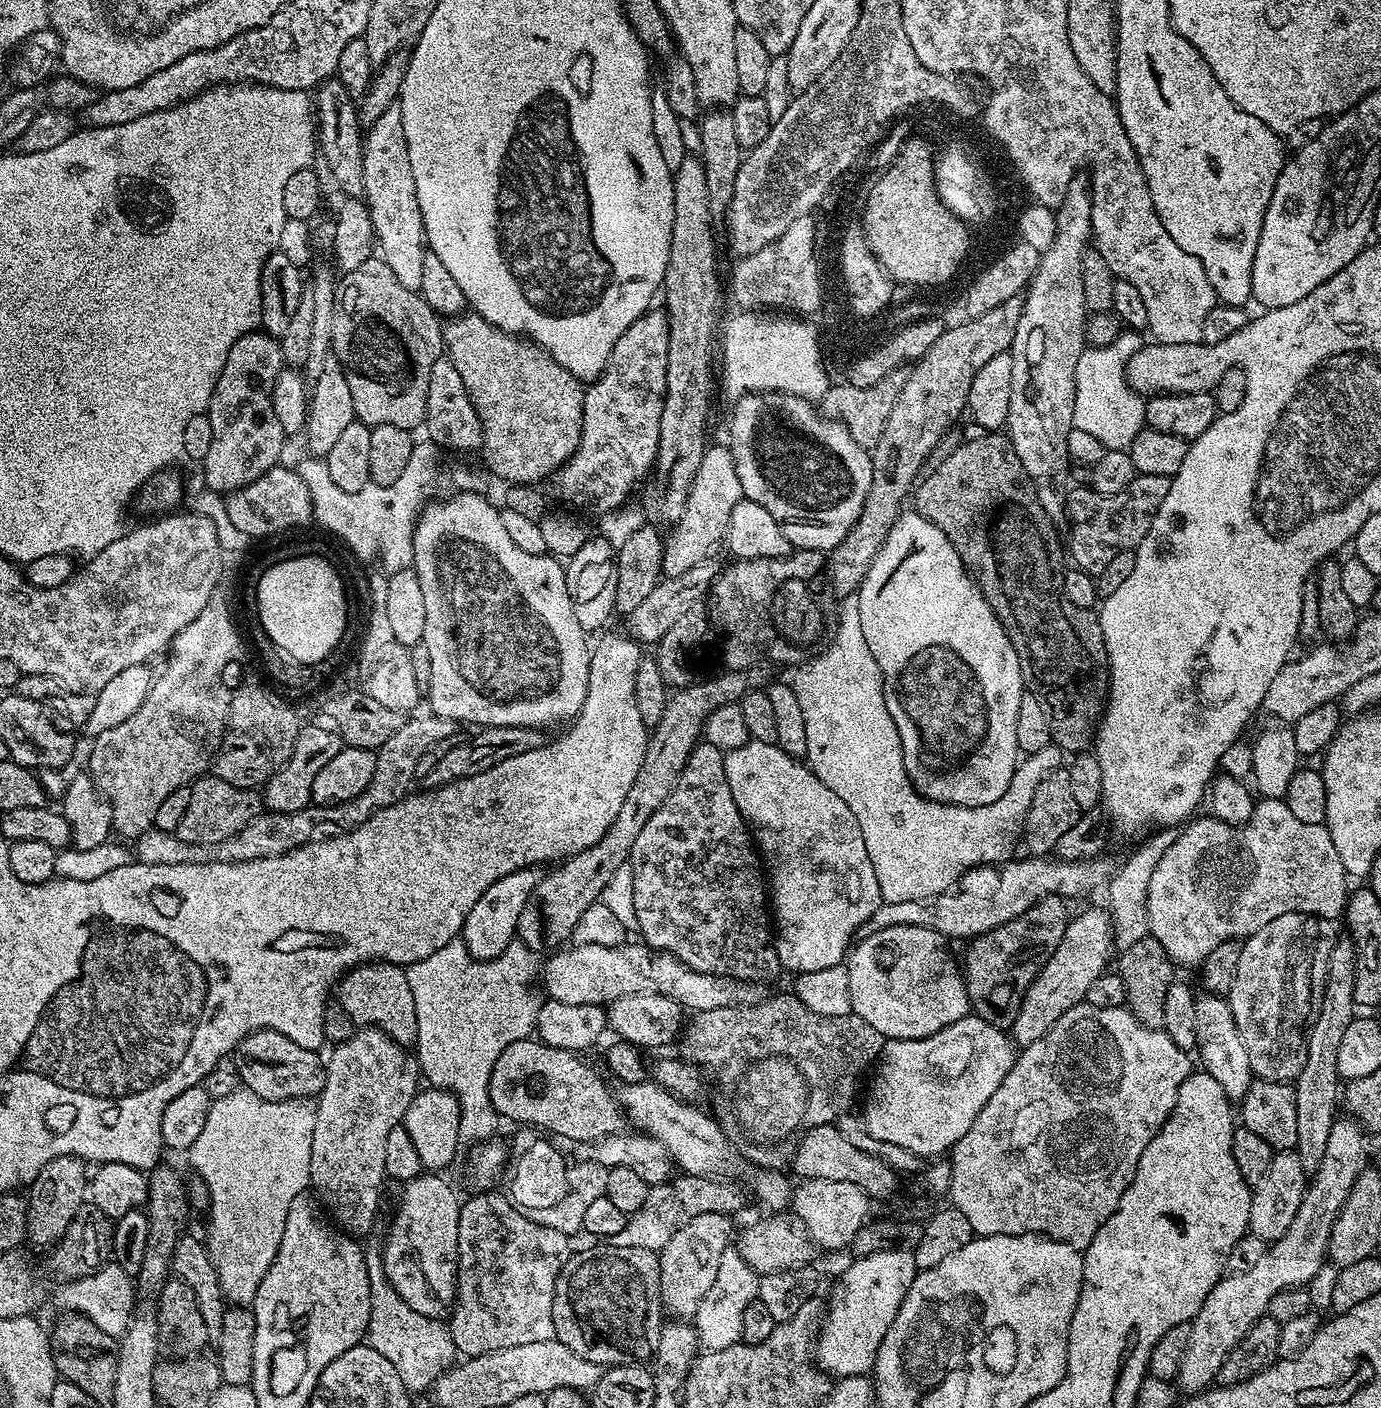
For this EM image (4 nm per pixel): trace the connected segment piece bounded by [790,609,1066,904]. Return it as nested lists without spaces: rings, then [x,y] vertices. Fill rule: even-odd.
[[[839,611],[840,625],[836,628],[836,637],[832,645],[823,652],[817,651],[807,662],[795,669],[796,677],[790,680],[794,694],[798,694],[798,703],[806,721],[806,763],[814,775],[858,818],[862,830],[862,842],[866,842],[866,854],[874,866],[874,875],[878,878],[878,890],[881,901],[910,902],[910,898],[930,898],[949,891],[965,872],[980,866],[980,863],[999,865],[1013,855],[1012,831],[1026,818],[1030,802],[1034,802],[1034,793],[1038,782],[1046,778],[1055,768],[1065,763],[1066,753],[1059,743],[1042,746],[1042,750],[1027,753],[1017,763],[1010,778],[1010,786],[998,802],[990,806],[958,806],[943,804],[937,800],[928,800],[916,791],[910,782],[904,765],[902,742],[898,730],[886,710],[884,697],[884,679],[870,646],[866,646],[866,637],[862,634],[862,622],[858,622],[851,611]]]

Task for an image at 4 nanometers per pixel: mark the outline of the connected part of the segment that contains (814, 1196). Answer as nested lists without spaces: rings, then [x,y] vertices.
[[[814,1178],[801,1179],[799,1183],[790,1196],[791,1215],[800,1221],[817,1249],[847,1249],[866,1222],[870,1197],[861,1188],[854,1186],[854,1182],[830,1182],[830,1178]]]

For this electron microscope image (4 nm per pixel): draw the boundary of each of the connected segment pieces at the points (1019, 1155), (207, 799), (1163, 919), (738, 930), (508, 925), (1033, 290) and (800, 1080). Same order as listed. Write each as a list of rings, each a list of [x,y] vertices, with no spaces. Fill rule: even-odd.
[[[1082,1003],[1066,1010],[1054,1026],[1038,1042],[1023,1045],[1022,1051],[1017,1055],[1014,1066],[1006,1078],[1002,1078],[1002,1086],[990,1094],[990,1102],[982,1106],[978,1118],[974,1118],[974,1126],[958,1138],[958,1142],[950,1150],[950,1186],[947,1195],[952,1196],[951,1207],[962,1210],[970,1222],[976,1236],[1020,1236],[1024,1232],[1034,1232],[1042,1236],[1049,1236],[1051,1240],[1061,1240],[1078,1249],[1086,1249],[1098,1234],[1098,1230],[1114,1214],[1122,1194],[1130,1186],[1134,1174],[1138,1170],[1138,1158],[1142,1158],[1142,1150],[1150,1146],[1150,1142],[1158,1134],[1158,1130],[1166,1122],[1166,1118],[1174,1110],[1174,1102],[1178,1098],[1178,1090],[1182,1082],[1191,1076],[1194,1064],[1190,1061],[1189,1053],[1183,1052],[1159,1028],[1147,1028],[1134,1018],[1127,1007],[1102,1010],[1102,1006],[1090,1006]]]
[[[205,774],[191,785],[190,807],[186,809],[186,815],[182,817],[182,822],[176,828],[176,836],[182,838],[182,842],[187,844],[202,844],[205,846],[219,846],[223,840],[229,840],[238,830],[245,828],[255,816],[259,816],[262,811],[262,796],[259,791],[230,786],[230,782],[222,782],[214,774]]]
[[[1267,798],[1257,799],[1256,809],[1252,811],[1250,818],[1245,824],[1239,826],[1217,820],[1211,814],[1205,814],[1201,820],[1195,820],[1193,819],[1183,829],[1185,832],[1181,836],[1177,835],[1173,839],[1172,844],[1162,854],[1162,858],[1158,858],[1158,866],[1154,866],[1154,870],[1150,874],[1149,892],[1146,898],[1148,931],[1160,943],[1162,950],[1166,950],[1173,965],[1193,964],[1193,966],[1199,966],[1204,963],[1206,954],[1210,954],[1210,950],[1215,950],[1220,943],[1231,940],[1243,941],[1258,930],[1262,930],[1262,926],[1266,926],[1266,922],[1274,922],[1274,918],[1282,918],[1282,914],[1309,912],[1311,916],[1321,916],[1323,920],[1333,922],[1339,921],[1343,917],[1344,902],[1348,899],[1350,884],[1347,884],[1349,881],[1346,879],[1346,873],[1342,866],[1342,858],[1338,858],[1338,850],[1334,850],[1334,842],[1330,842],[1330,834],[1323,824],[1302,822],[1290,811],[1290,806],[1284,804],[1283,799],[1269,800]]]
[[[707,742],[697,743],[695,750],[686,758],[682,774],[678,774],[678,782],[670,790],[666,802],[658,806],[654,818],[642,826],[642,834],[634,842],[631,866],[634,874],[634,914],[638,914],[638,935],[643,943],[657,952],[669,952],[686,966],[698,970],[702,974],[729,976],[731,980],[746,980],[749,982],[768,982],[775,972],[781,971],[774,943],[774,928],[770,923],[770,900],[766,895],[766,876],[762,871],[762,860],[758,855],[757,845],[750,835],[750,829],[744,823],[742,814],[734,802],[734,794],[730,794],[730,786],[726,782],[725,753],[718,751],[714,745]]]
[[[536,868],[514,870],[514,874],[498,878],[498,882],[494,882],[494,886],[490,886],[490,890],[486,890],[486,894],[478,898],[478,902],[474,902],[474,910],[470,910],[462,933],[466,950],[470,950],[473,958],[493,960],[501,956],[506,946],[514,942],[512,935],[518,926],[518,914],[522,914],[522,906],[526,906],[526,898],[530,898],[540,878],[541,873]]]
[[[1077,171],[1063,200],[1055,209],[1056,237],[1050,250],[1042,253],[1038,270],[1032,276],[1026,291],[1023,293],[1024,309],[1022,318],[1018,318],[1018,330],[1014,334],[1011,346],[1012,365],[1010,366],[1010,406],[1006,435],[1012,441],[1014,454],[1026,470],[1042,510],[1053,522],[1065,519],[1068,510],[1070,491],[1069,467],[1070,457],[1066,438],[1070,438],[1074,418],[1074,394],[1076,393],[1076,367],[1078,358],[1082,358],[1086,347],[1086,321],[1090,313],[1084,305],[1084,283],[1082,282],[1082,258],[1086,251],[1086,241],[1092,234],[1092,190],[1087,171]]]
[[[794,994],[788,996],[772,996],[759,1000],[756,1004],[739,1004],[738,1006],[726,1006],[697,1012],[687,1021],[682,1035],[679,1037],[680,1044],[679,1055],[690,1064],[695,1064],[697,1069],[716,1087],[716,1093],[712,1096],[712,1108],[715,1119],[719,1120],[720,1128],[726,1134],[726,1138],[732,1145],[740,1151],[740,1155],[748,1161],[749,1165],[756,1168],[770,1168],[780,1170],[791,1161],[794,1144],[793,1141],[801,1134],[814,1126],[823,1124],[836,1124],[845,1113],[853,1111],[852,1103],[856,1100],[856,1091],[860,1088],[860,1079],[864,1076],[864,1071],[871,1069],[880,1059],[880,1053],[884,1050],[884,1041],[886,1037],[878,1034],[870,1022],[862,1022],[862,1018],[853,1016],[819,1016],[814,1014],[814,1010],[806,1010],[802,1002]]]

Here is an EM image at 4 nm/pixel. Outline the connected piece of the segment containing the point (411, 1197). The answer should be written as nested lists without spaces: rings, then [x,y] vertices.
[[[421,1174],[403,1185],[404,1193],[392,1216],[382,1258],[384,1272],[402,1301],[434,1320],[447,1317],[456,1303],[458,1218],[462,1203],[440,1176],[443,1175]]]

